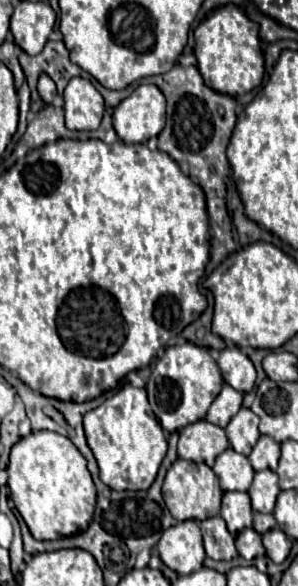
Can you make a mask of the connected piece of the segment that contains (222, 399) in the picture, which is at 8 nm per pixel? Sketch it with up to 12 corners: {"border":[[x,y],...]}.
{"border":[[231,385],[215,397],[207,421],[227,427],[241,409],[243,393]]}

